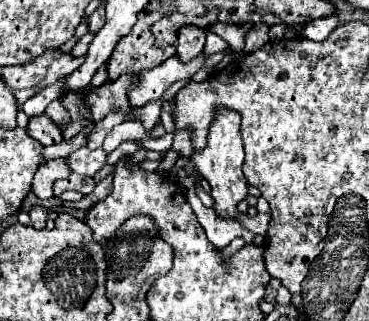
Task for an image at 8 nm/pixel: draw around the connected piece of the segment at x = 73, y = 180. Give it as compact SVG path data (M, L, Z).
M71 173L67 179L61 179L57 181L55 185L55 195L61 195L63 191L67 189L75 189L75 191L81 191L81 193L91 193L93 187L96 186L96 183L93 183L91 177L83 177L83 175L77 175L77 173Z

